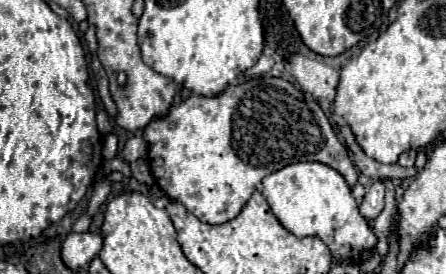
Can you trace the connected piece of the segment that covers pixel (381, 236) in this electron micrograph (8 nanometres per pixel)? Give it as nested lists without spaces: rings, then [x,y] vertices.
[[[388,179],[383,183],[386,186],[385,207],[373,224],[374,233],[378,238],[375,250],[380,255],[385,255],[388,252],[388,235],[396,213],[395,187]]]

